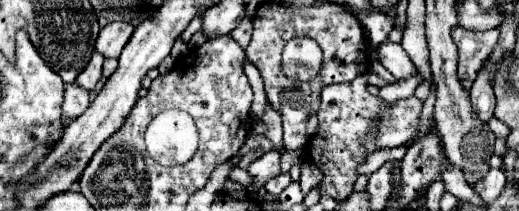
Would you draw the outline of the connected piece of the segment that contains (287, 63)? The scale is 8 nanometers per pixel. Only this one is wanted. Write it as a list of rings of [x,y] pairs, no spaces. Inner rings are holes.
[[[292,38],[284,46],[282,54],[282,72],[294,80],[312,80],[322,66],[322,50],[320,46],[308,38]]]

